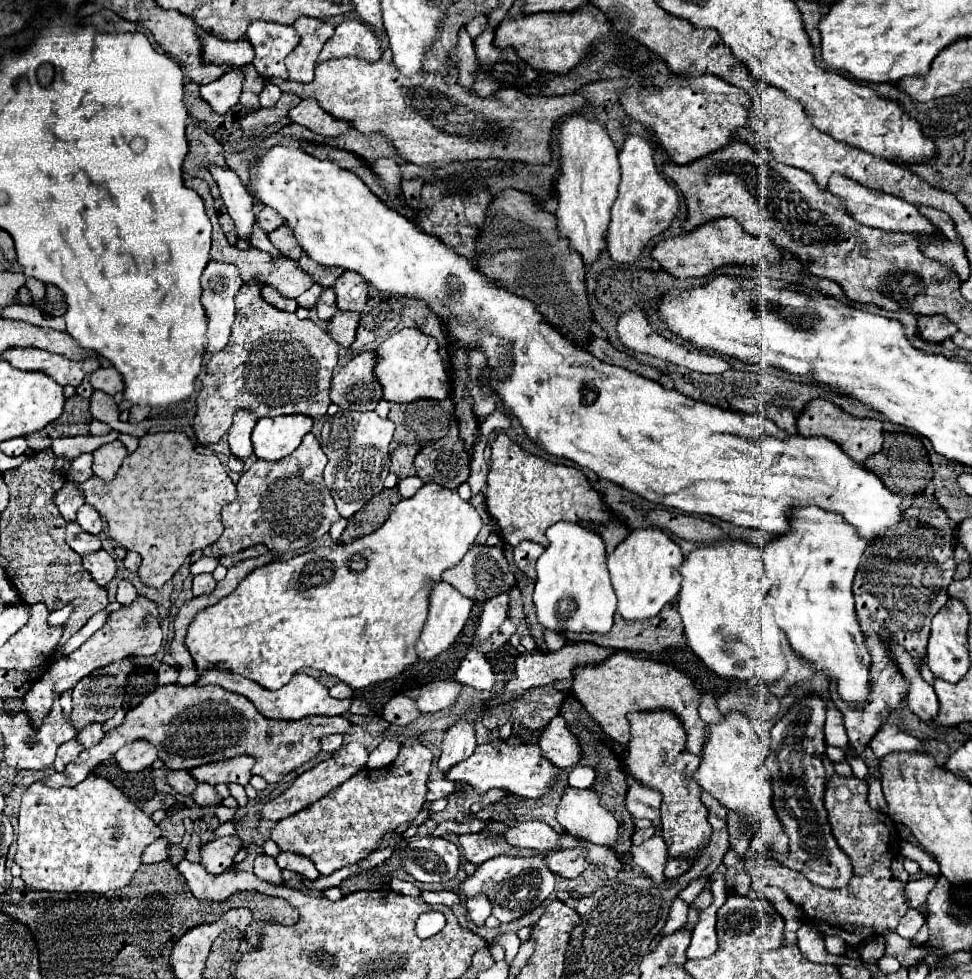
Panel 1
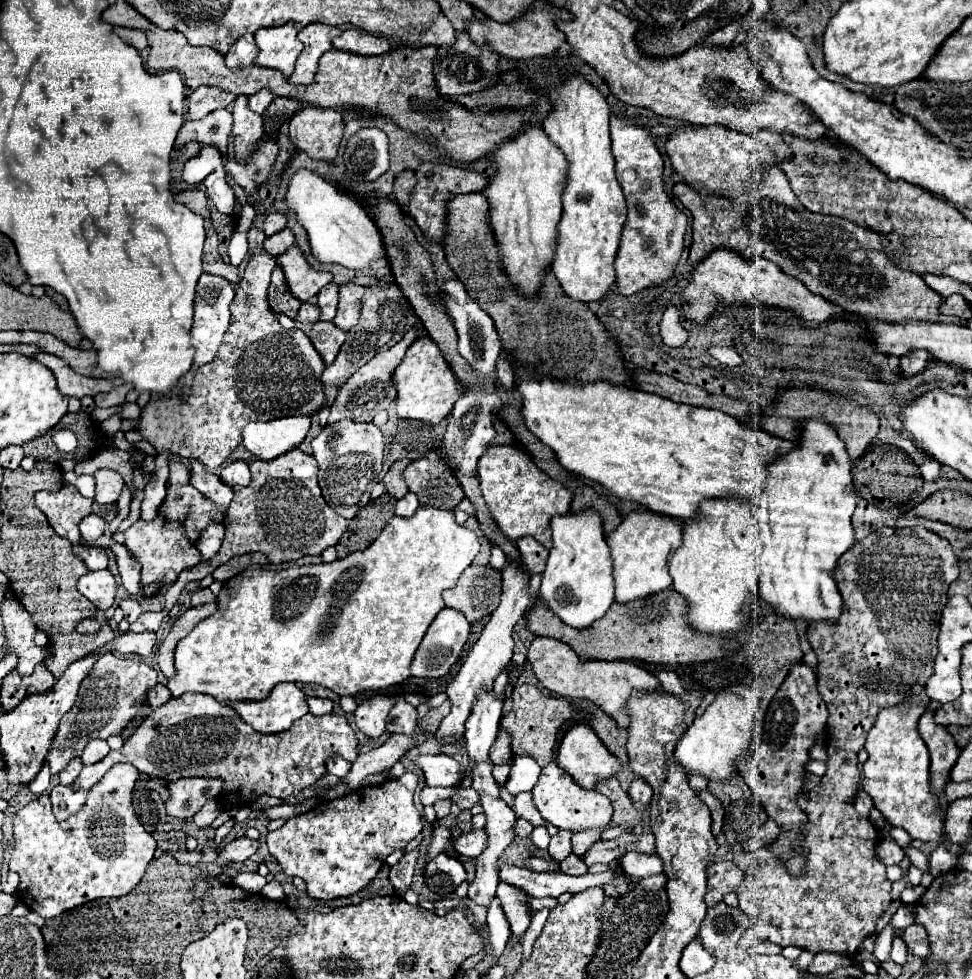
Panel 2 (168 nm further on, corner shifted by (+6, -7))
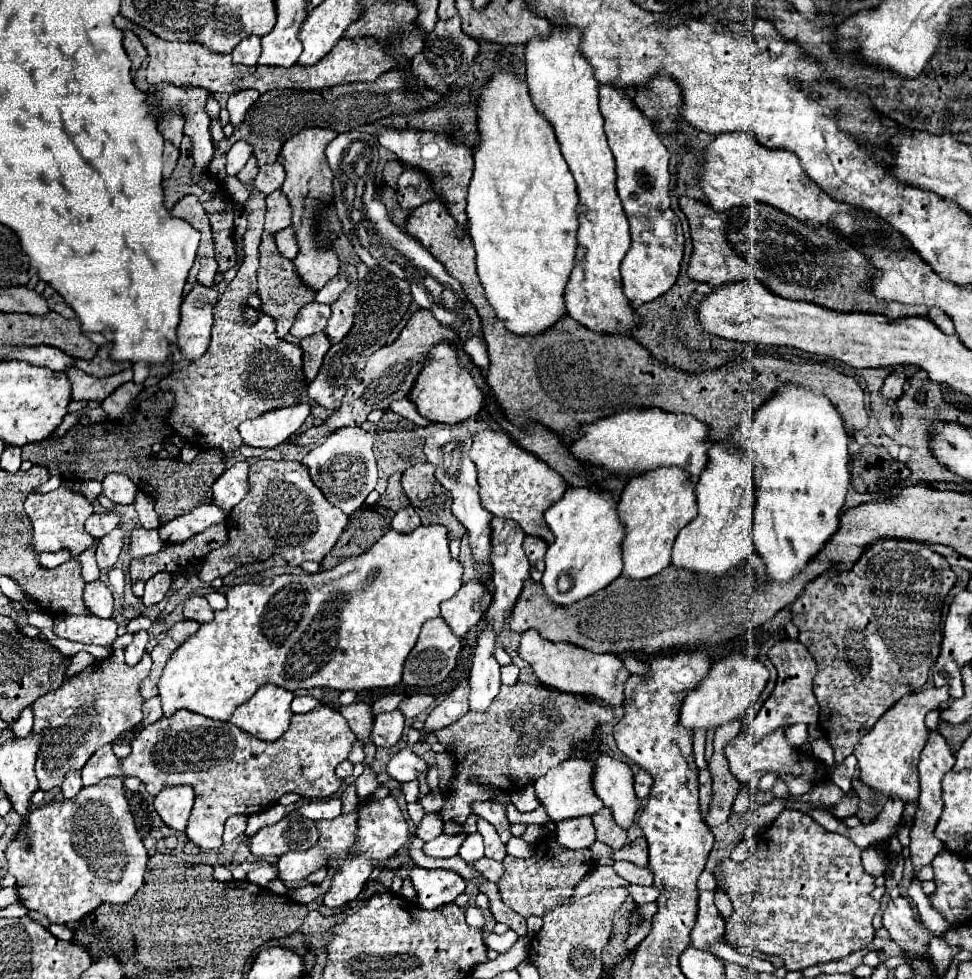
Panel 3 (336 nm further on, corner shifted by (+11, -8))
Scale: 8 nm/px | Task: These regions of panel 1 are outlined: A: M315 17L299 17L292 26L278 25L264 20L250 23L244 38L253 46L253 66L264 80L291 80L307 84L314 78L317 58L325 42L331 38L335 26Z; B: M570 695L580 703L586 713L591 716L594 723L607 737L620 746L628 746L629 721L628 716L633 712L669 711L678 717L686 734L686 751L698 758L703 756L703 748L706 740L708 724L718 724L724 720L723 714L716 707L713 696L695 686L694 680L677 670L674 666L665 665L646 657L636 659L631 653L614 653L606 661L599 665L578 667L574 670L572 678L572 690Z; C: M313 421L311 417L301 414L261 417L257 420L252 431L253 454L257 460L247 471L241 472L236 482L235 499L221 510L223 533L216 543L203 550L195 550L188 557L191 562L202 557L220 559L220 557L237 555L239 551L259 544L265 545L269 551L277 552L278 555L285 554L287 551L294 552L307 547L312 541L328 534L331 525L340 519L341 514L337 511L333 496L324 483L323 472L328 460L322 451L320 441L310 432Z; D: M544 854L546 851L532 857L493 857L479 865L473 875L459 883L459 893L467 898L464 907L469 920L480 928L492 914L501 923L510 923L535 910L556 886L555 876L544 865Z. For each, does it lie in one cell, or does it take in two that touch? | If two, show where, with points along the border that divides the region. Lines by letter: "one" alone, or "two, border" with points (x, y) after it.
A: two, border (292, 25), (299, 39), (283, 60), (288, 79)
B: two, border (702, 692), (697, 709), (698, 715), (707, 724)
C: two, border (310, 432), (307, 432), (301, 442), (285, 457), (273, 461), (257, 459)
D: two, border (467, 898), (472, 895), (483, 895), (490, 902), (491, 914)

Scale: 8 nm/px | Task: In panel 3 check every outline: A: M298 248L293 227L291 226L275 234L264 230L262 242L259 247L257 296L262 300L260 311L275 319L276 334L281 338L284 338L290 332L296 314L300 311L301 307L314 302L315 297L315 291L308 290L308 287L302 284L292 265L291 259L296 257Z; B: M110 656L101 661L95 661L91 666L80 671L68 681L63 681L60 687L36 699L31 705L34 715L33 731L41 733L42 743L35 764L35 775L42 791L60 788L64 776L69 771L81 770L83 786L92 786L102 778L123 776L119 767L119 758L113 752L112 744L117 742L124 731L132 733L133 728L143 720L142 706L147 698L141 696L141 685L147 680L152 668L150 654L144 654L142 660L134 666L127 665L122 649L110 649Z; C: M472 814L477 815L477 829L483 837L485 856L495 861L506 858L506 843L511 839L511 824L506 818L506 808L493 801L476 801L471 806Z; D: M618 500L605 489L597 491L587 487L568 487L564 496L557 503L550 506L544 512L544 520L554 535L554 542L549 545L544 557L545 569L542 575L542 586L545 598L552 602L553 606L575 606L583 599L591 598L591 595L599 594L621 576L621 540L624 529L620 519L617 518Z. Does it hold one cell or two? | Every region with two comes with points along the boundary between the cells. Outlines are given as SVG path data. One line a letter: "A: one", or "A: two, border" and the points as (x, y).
A: two, border (274, 234), (273, 238), (277, 250), (283, 256), (290, 259)
B: two, border (111, 744), (101, 745), (87, 759), (81, 770)
C: two, border (479, 818), (485, 818), (495, 828), (499, 838), (505, 843)
D: one

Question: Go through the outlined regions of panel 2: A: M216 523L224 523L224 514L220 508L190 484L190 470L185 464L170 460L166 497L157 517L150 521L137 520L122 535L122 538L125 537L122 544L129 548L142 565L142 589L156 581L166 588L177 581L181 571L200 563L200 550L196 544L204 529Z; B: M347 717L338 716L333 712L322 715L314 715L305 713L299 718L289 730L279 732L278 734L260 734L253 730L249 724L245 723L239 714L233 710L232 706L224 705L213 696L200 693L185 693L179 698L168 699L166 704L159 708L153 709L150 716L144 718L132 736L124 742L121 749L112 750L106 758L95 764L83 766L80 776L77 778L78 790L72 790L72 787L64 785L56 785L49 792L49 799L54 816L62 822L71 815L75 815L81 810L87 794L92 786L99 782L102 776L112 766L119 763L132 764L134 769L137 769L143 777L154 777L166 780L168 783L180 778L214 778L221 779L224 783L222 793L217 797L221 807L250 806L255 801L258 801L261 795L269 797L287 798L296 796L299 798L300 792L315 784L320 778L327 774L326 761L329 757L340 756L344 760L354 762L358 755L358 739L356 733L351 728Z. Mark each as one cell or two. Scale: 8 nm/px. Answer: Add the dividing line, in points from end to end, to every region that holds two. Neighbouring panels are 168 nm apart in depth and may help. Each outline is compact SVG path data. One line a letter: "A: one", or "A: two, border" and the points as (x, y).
A: one
B: one

